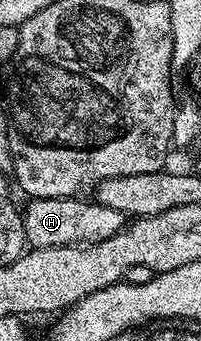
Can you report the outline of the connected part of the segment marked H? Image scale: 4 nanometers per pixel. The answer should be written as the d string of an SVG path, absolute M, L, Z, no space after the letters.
M78 196L74 197L36 197L28 200L22 210L23 226L27 236L27 245L32 249L44 249L45 247L65 247L66 245L92 245L101 243L105 239L113 239L125 224L122 213L118 213L113 207L105 207L94 199L79 201Z

